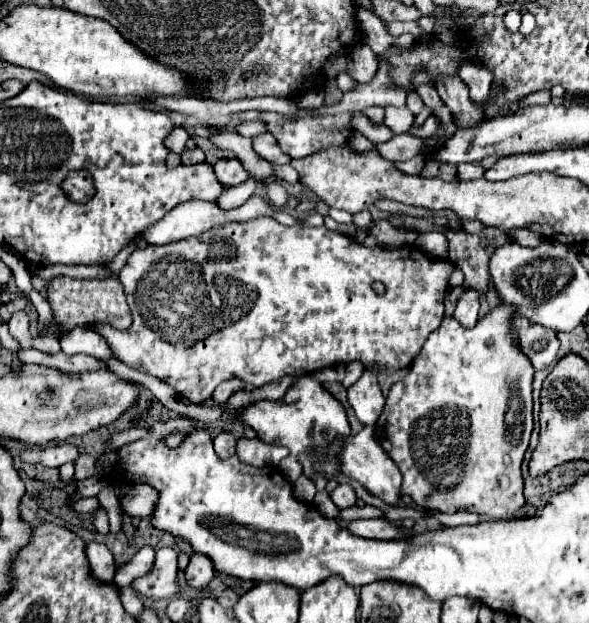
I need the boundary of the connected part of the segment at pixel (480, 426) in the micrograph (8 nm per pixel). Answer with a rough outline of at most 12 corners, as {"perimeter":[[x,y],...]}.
{"perimeter":[[499,302],[453,316],[375,432],[403,494],[525,504],[533,370]]}

